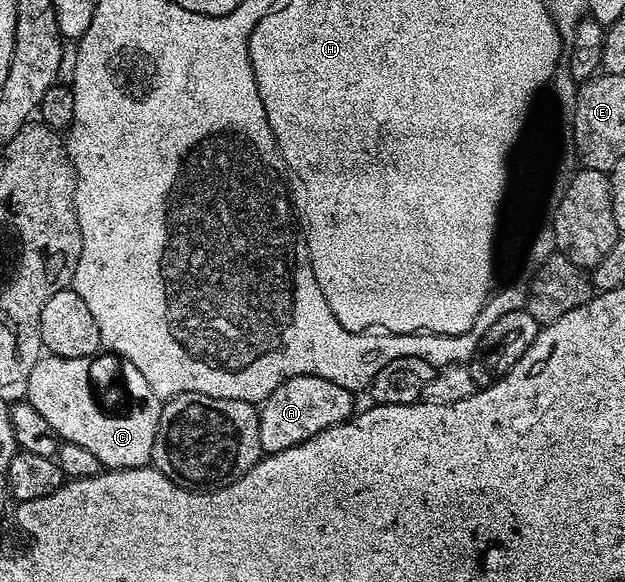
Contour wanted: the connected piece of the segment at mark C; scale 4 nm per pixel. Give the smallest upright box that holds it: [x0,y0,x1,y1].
[25,352,163,470]

